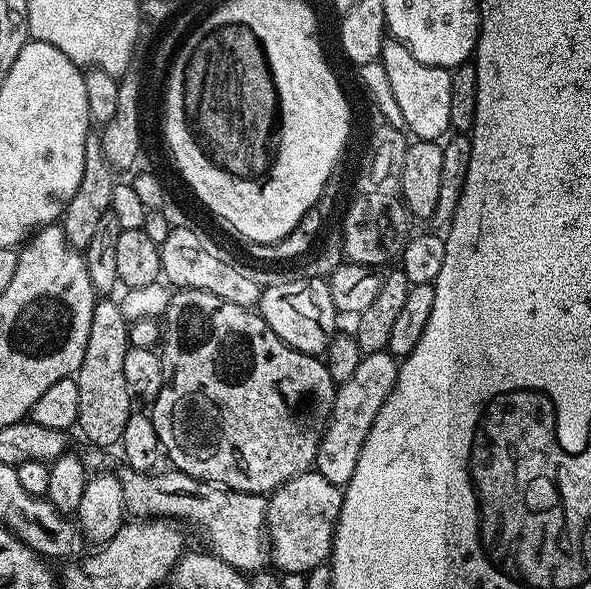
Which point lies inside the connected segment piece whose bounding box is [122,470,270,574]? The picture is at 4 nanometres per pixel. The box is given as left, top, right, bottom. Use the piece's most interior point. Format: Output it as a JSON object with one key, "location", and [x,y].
{"location":[239,521]}

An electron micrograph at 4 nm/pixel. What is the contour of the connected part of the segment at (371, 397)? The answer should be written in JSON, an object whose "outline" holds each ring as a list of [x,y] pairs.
{"outline":[[[387,350],[375,352],[361,358],[358,370],[354,370],[354,374],[350,374],[350,378],[346,378],[346,382],[337,387],[332,413],[324,427],[324,436],[320,439],[314,465],[315,471],[320,472],[327,482],[339,486],[350,482],[367,435],[374,426],[374,420],[378,418],[378,412],[382,410],[386,398],[396,384],[397,371],[397,357]]]}

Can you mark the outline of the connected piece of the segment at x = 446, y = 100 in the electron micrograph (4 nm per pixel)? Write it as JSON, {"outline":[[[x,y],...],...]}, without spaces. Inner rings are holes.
{"outline":[[[391,38],[385,39],[383,43],[379,63],[384,66],[386,77],[390,80],[394,101],[397,102],[401,111],[403,127],[416,140],[439,141],[440,135],[452,128],[450,122],[452,72],[447,68],[418,62],[418,58],[410,54],[406,45]]]}

